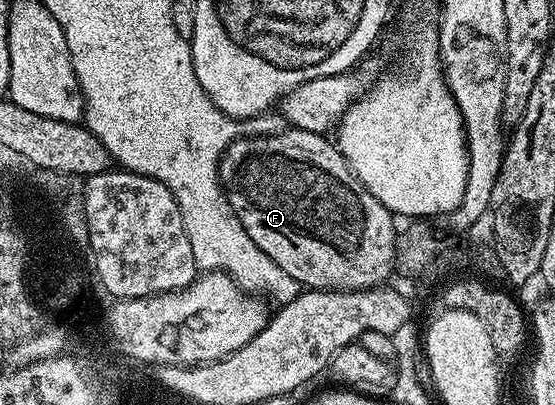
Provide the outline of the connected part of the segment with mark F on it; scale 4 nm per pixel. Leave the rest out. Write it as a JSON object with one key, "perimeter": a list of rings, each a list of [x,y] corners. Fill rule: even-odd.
{"perimeter":[[[290,127],[283,132],[268,134],[269,136],[261,136],[265,134],[253,135],[257,136],[246,134],[241,139],[231,142],[231,146],[227,146],[227,150],[221,156],[221,165],[219,166],[221,188],[225,191],[231,210],[235,210],[239,222],[243,222],[243,230],[247,230],[247,234],[251,234],[251,242],[255,242],[255,246],[259,246],[259,250],[263,250],[263,254],[267,254],[267,258],[271,258],[271,262],[275,262],[280,268],[287,270],[287,274],[291,274],[291,278],[295,278],[295,282],[305,290],[361,292],[364,288],[376,288],[384,285],[388,281],[385,279],[391,274],[394,275],[397,258],[399,232],[396,227],[393,229],[394,213],[383,207],[366,190],[364,184],[353,173],[349,163],[345,161],[345,155],[342,154],[336,143],[328,135]]]}

